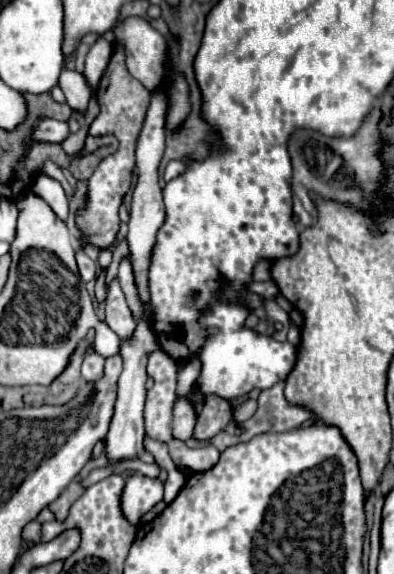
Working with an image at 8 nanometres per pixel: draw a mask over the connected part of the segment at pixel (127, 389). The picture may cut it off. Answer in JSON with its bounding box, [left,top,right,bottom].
[105,320,159,462]

